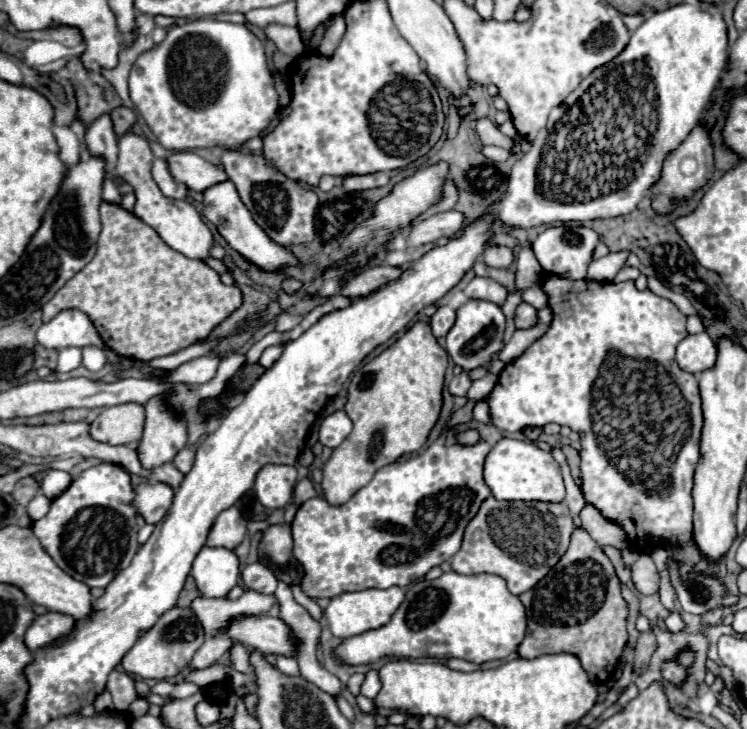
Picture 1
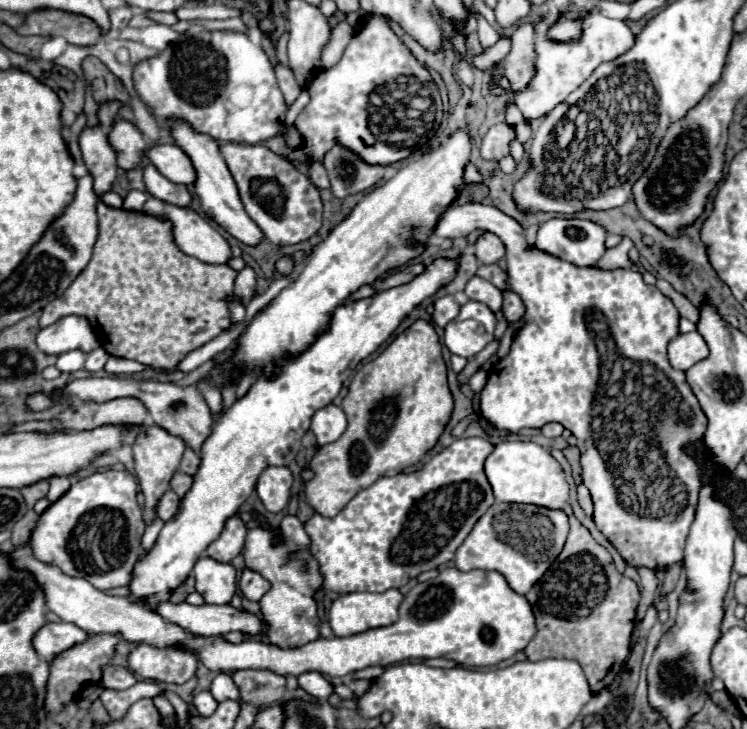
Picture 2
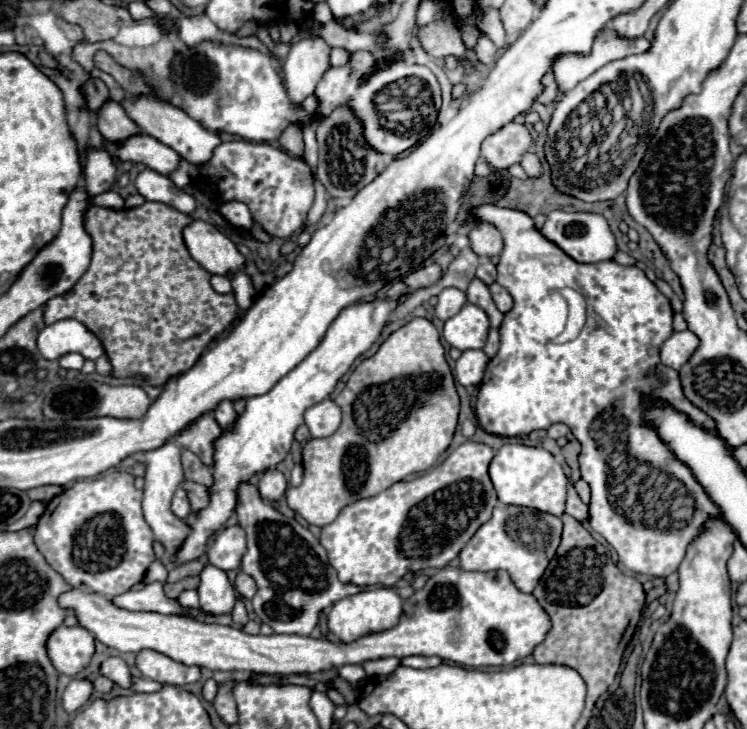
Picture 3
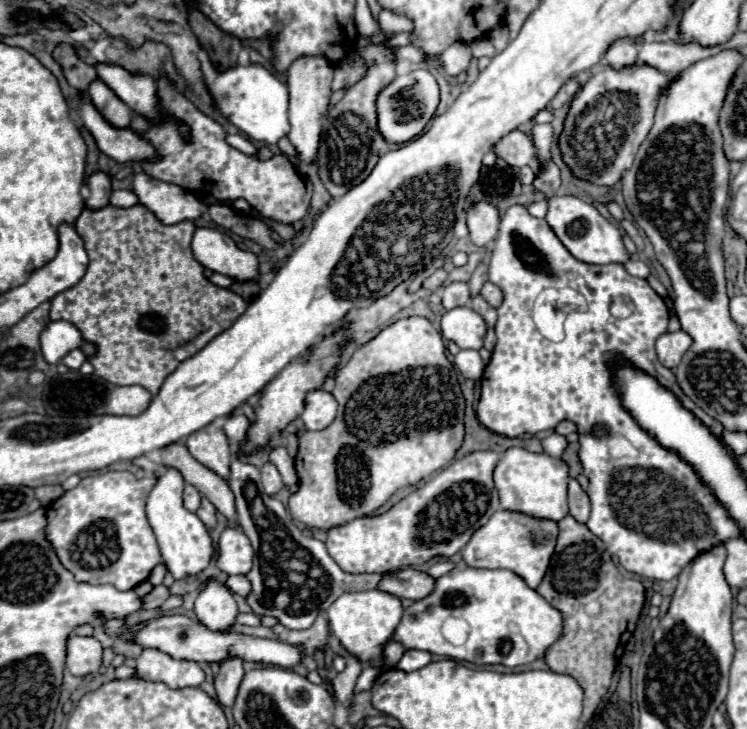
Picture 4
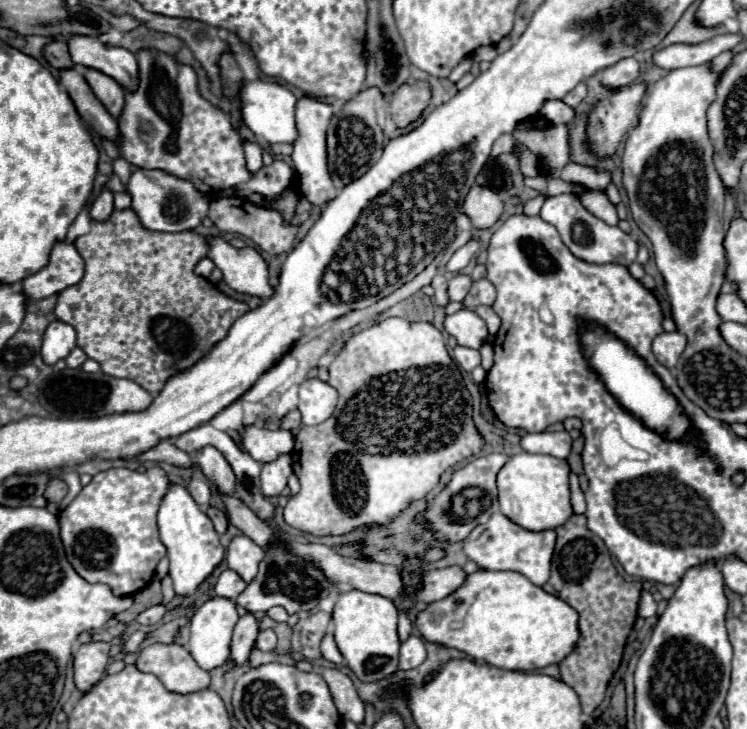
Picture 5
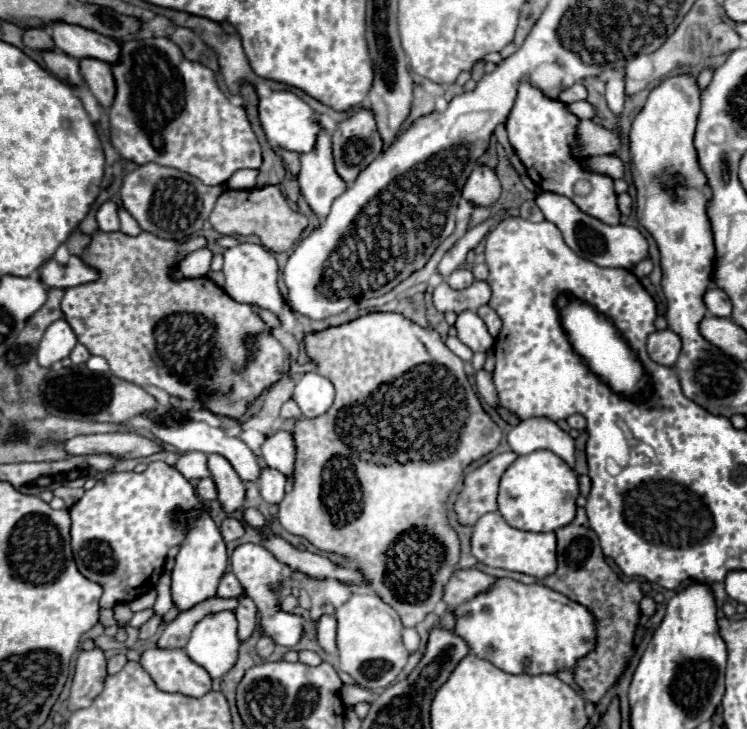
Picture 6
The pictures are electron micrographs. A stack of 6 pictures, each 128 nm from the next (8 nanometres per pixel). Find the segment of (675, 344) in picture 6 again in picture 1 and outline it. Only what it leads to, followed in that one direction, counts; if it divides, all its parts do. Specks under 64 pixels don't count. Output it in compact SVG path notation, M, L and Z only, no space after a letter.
M700 332L694 336L686 336L676 346L676 362L684 372L700 374L708 370L716 362L716 344L708 336L708 332Z

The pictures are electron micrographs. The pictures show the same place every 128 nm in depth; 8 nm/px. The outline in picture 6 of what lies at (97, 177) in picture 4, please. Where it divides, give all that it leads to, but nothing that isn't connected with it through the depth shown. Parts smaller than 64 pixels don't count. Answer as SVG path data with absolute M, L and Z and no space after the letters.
M106 202L100 206L98 214L96 214L98 226L104 232L116 232L120 230L120 220L118 220L118 206L114 202Z

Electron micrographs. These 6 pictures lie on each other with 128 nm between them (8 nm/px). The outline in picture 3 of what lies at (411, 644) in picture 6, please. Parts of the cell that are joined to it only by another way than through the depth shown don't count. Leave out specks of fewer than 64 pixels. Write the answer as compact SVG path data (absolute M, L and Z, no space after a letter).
M406 656L404 660L402 660L402 664L404 666L410 666L410 668L434 668L434 666L438 666L442 660L438 658L438 656L430 656L430 658L426 658L426 656Z

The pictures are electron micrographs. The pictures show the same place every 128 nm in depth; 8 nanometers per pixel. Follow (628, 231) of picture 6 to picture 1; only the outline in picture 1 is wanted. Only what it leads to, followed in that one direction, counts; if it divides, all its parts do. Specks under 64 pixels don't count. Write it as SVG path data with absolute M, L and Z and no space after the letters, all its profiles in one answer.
M562 224L562 226L550 226L542 234L538 234L538 238L532 242L532 250L544 272L582 280L586 278L586 268L592 262L596 244L598 244L598 234L592 228L576 226L576 224Z

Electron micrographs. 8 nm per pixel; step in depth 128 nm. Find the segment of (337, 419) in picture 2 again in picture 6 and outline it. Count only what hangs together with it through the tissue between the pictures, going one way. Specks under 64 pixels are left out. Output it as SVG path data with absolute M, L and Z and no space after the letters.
M306 372L294 388L292 398L302 410L304 418L316 418L324 414L332 402L334 402L334 386L328 378L316 374L316 372Z

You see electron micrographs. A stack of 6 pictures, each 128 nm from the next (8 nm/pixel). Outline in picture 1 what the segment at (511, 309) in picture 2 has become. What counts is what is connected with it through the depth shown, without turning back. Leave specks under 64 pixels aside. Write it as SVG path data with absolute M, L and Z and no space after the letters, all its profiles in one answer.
M520 302L516 308L516 314L514 314L514 324L516 324L516 328L534 326L536 324L536 308L526 302Z

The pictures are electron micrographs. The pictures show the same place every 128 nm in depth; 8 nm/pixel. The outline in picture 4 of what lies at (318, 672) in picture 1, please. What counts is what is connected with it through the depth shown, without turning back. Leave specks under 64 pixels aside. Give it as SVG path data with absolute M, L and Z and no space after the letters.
M232 458L230 462L230 478L228 478L228 486L236 496L236 510L238 510L238 524L242 528L242 532L250 538L252 546L254 546L254 568L248 574L248 580L252 584L250 594L246 596L248 606L252 608L252 612L256 616L276 616L280 620L280 624L284 624L290 630L304 630L310 628L316 620L316 616L326 610L338 596L342 596L344 592L358 592L358 590L372 590L378 586L380 576L378 574L348 574L344 572L328 554L324 542L316 540L316 538L308 538L304 536L292 522L290 514L286 512L286 508L282 506L282 502L278 502L276 498L268 496L262 490L262 480L260 480L260 470L240 458Z

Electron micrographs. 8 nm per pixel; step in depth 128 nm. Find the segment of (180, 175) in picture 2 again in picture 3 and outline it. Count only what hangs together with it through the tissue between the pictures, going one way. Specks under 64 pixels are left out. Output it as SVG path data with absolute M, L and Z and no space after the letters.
M148 134L130 136L120 144L104 142L104 148L108 152L114 152L122 162L140 162L160 174L170 174L180 160L180 156L172 148L168 148L166 144L158 142Z

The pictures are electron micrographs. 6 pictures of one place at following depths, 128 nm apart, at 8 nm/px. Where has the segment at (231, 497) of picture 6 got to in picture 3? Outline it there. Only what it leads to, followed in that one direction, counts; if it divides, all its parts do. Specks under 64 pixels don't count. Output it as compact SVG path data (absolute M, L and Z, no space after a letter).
M204 414L192 426L188 426L180 434L176 434L174 442L180 444L182 448L194 452L208 468L212 468L214 442L216 442L216 436L220 436L220 432L222 432L222 428L216 424L214 416Z

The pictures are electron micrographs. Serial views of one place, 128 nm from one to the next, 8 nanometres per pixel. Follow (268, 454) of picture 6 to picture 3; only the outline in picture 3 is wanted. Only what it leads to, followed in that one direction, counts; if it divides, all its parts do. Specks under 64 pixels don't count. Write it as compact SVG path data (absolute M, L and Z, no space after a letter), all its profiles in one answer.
M224 400L224 402L220 402L220 406L212 412L214 414L214 418L216 418L216 422L222 426L222 428L228 428L228 424L232 424L232 420L236 420L236 412L234 412L234 408L232 408L232 402L230 400Z

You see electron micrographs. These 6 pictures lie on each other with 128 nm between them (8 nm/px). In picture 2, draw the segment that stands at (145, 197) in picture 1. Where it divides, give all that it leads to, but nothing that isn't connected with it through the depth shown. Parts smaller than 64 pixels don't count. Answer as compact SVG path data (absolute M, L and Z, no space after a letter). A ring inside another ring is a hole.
M116 118L112 124L112 130L108 132L108 142L116 150L120 168L130 170L140 164L140 158L146 148L146 140L132 122ZM150 196L146 200L146 204L144 204L144 212L152 214L152 216L158 216L158 218L164 218L164 220L170 220L174 224L174 240L176 240L178 248L182 252L186 252L188 256L194 256L194 258L198 258L200 262L206 262L206 264L228 264L228 260L232 256L230 244L202 216L198 216L194 210L164 204L162 200L156 200L156 198Z

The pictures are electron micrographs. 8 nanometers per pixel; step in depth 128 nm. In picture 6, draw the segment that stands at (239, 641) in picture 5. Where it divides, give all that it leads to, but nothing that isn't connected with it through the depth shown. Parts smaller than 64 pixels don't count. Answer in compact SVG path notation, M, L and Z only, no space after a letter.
M242 594L238 598L238 608L234 610L236 618L238 618L238 638L246 640L250 638L250 634L256 630L256 604L252 602L250 596Z

